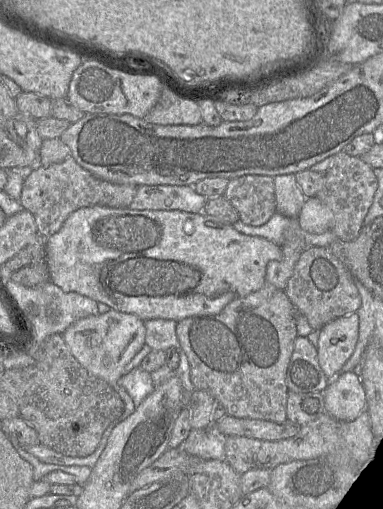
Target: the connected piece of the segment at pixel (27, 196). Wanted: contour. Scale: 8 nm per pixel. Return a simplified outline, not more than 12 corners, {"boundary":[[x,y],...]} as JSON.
{"boundary":[[72,155],[35,165],[20,204],[46,239],[71,213],[128,208],[138,185],[102,180]]}

